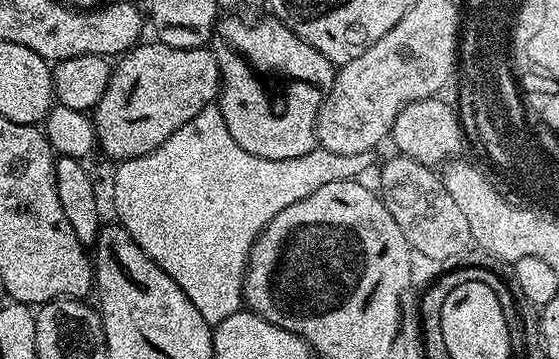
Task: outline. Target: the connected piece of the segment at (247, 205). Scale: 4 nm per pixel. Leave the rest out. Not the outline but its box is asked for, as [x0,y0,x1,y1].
[112,104,373,327]

